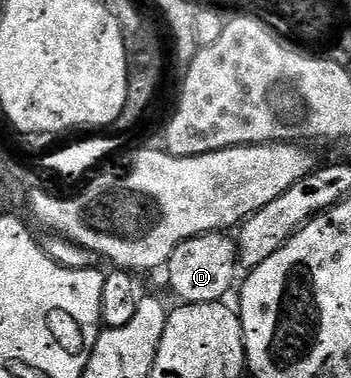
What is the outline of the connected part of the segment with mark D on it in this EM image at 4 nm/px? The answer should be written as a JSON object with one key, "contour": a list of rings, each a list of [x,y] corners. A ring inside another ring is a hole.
{"contour":[[[226,232],[192,236],[192,240],[184,240],[184,244],[172,252],[170,261],[164,267],[164,274],[170,277],[170,290],[178,297],[179,303],[222,302],[233,286],[235,289],[240,274],[237,241]]]}

